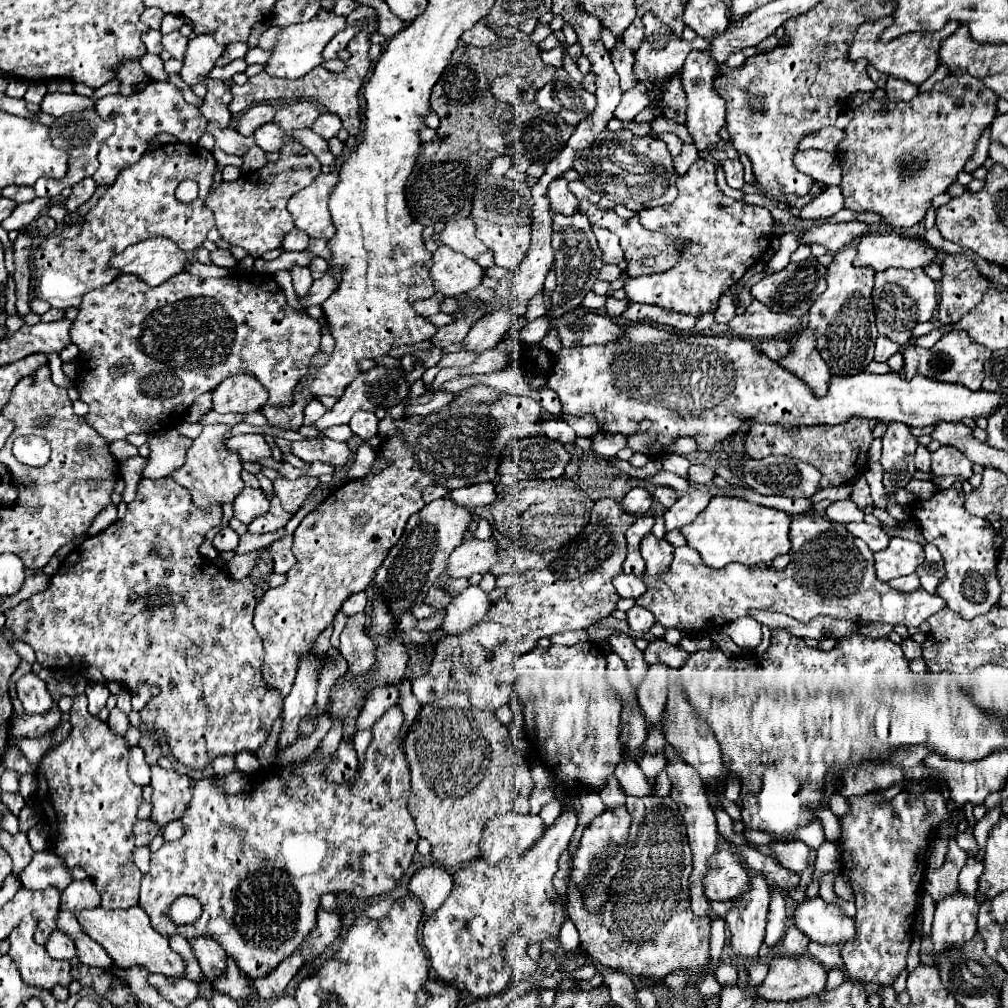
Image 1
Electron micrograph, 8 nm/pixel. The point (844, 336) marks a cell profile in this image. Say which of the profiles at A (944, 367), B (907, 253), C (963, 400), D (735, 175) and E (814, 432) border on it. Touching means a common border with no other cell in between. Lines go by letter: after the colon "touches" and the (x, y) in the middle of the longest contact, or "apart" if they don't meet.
A: apart
B: touches (860, 266)
C: touches (847, 375)
D: apart
E: apart

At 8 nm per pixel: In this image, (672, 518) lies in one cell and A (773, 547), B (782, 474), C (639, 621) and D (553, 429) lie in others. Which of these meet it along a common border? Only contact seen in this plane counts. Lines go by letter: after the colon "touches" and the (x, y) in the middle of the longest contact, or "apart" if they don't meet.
A: touches (698, 513)
B: apart
C: apart
D: apart

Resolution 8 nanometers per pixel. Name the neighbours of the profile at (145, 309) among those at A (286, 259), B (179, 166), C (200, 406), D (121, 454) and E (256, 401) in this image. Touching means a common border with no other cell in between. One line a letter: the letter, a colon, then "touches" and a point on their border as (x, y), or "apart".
A: touches (262, 272)
B: touches (97, 288)
C: touches (193, 400)
D: touches (117, 440)
E: touches (250, 374)

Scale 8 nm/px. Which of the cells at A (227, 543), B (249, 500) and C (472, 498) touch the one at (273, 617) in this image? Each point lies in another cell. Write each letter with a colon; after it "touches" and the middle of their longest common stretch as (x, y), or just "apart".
A: apart
B: apart
C: touches (472, 484)

